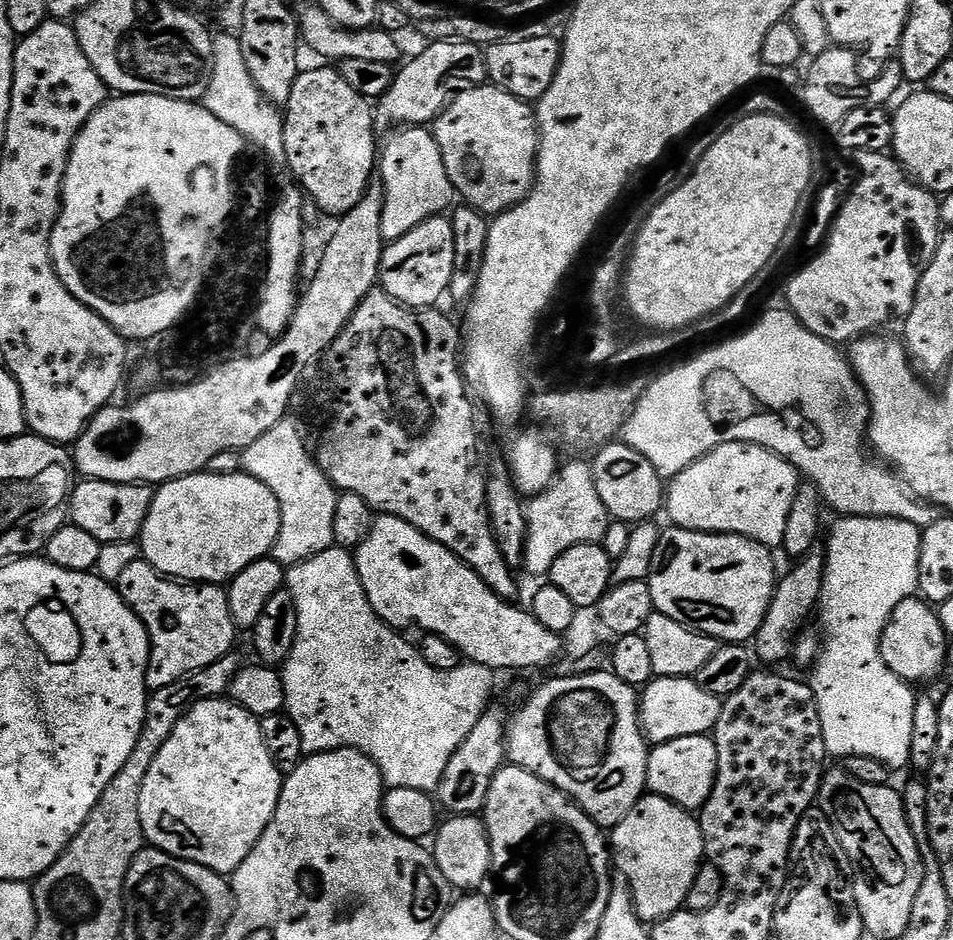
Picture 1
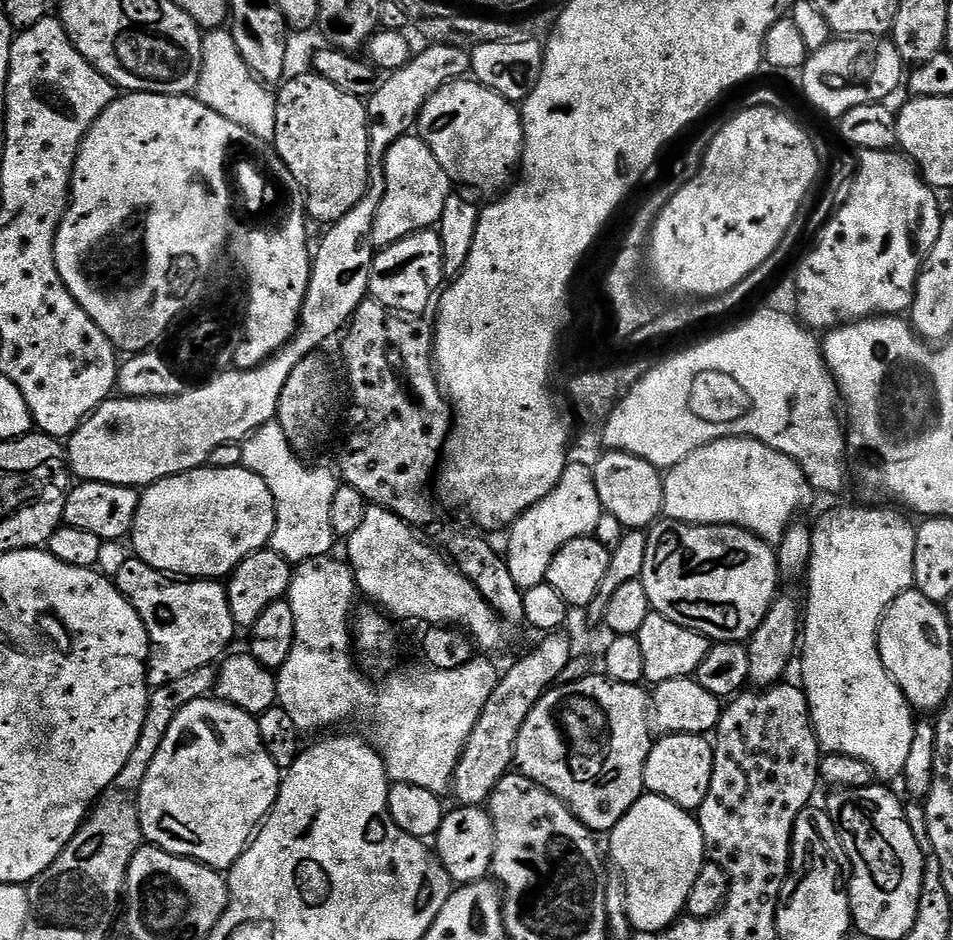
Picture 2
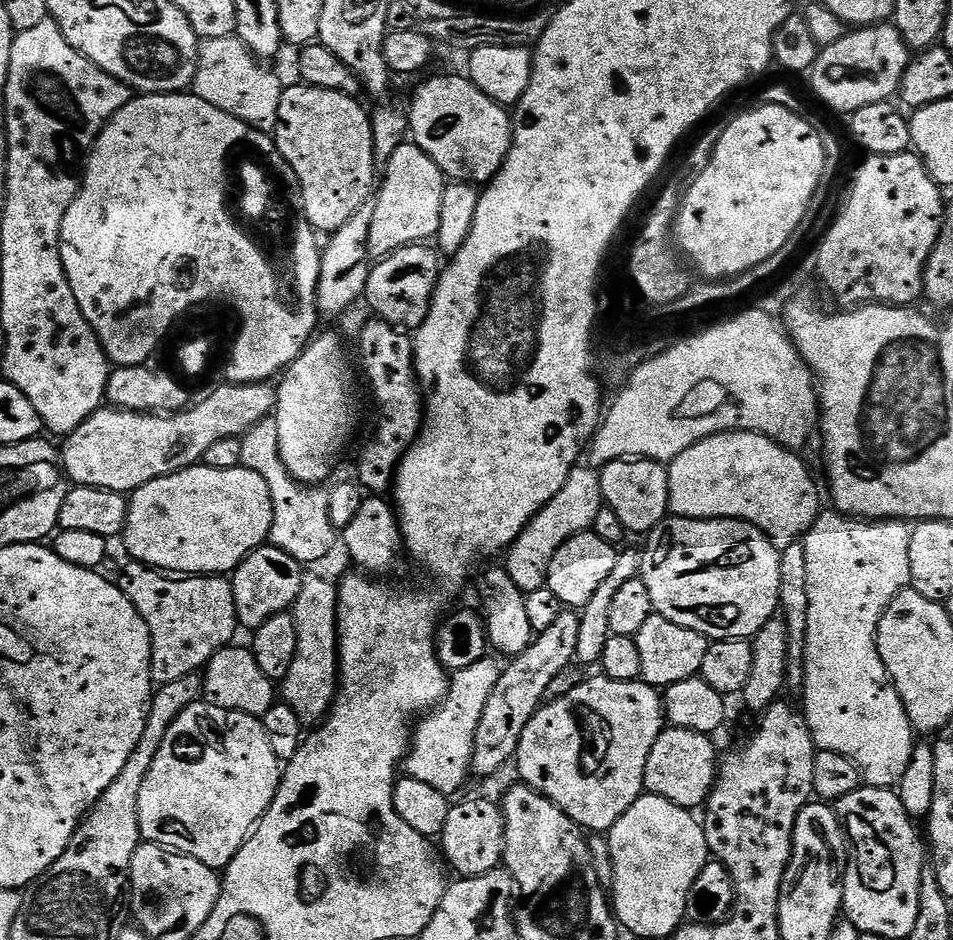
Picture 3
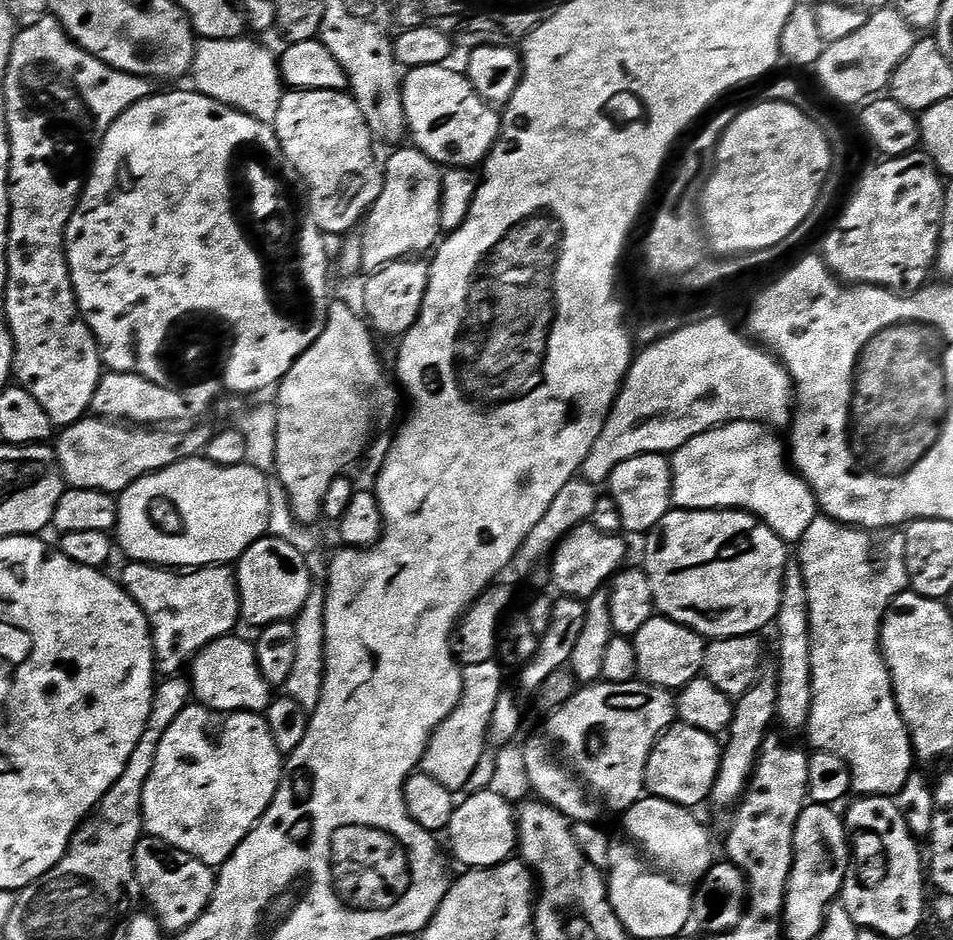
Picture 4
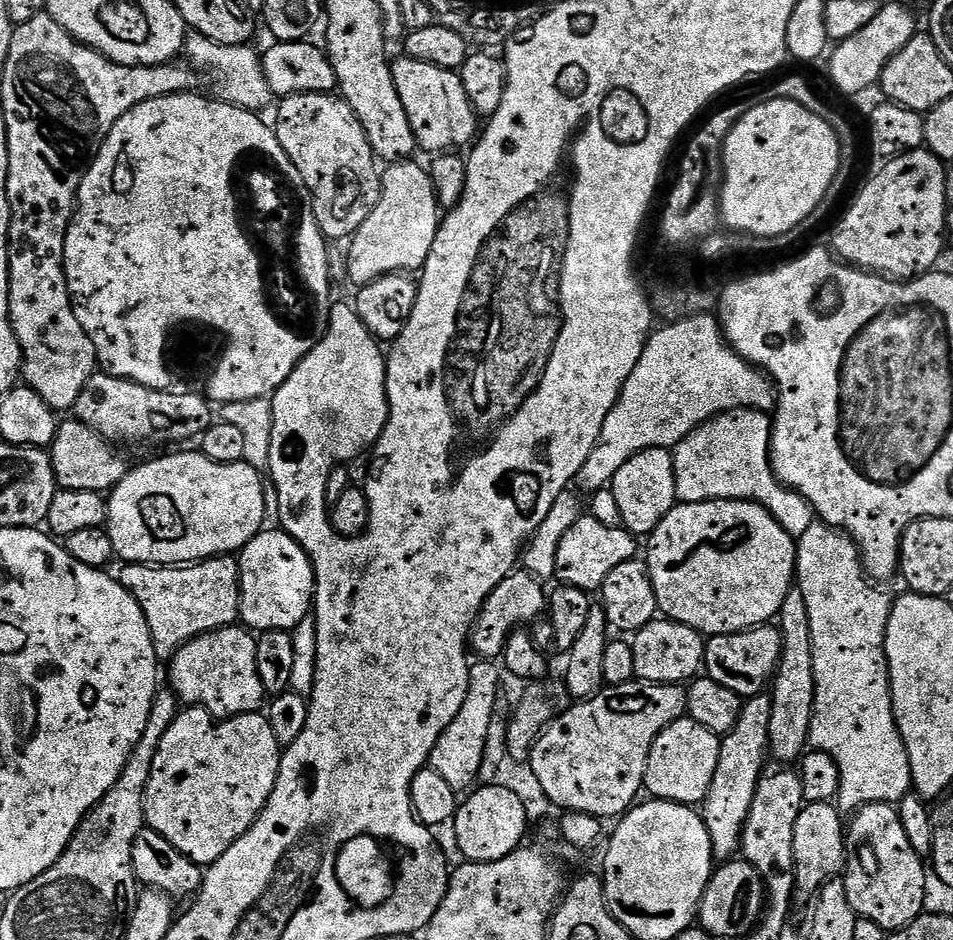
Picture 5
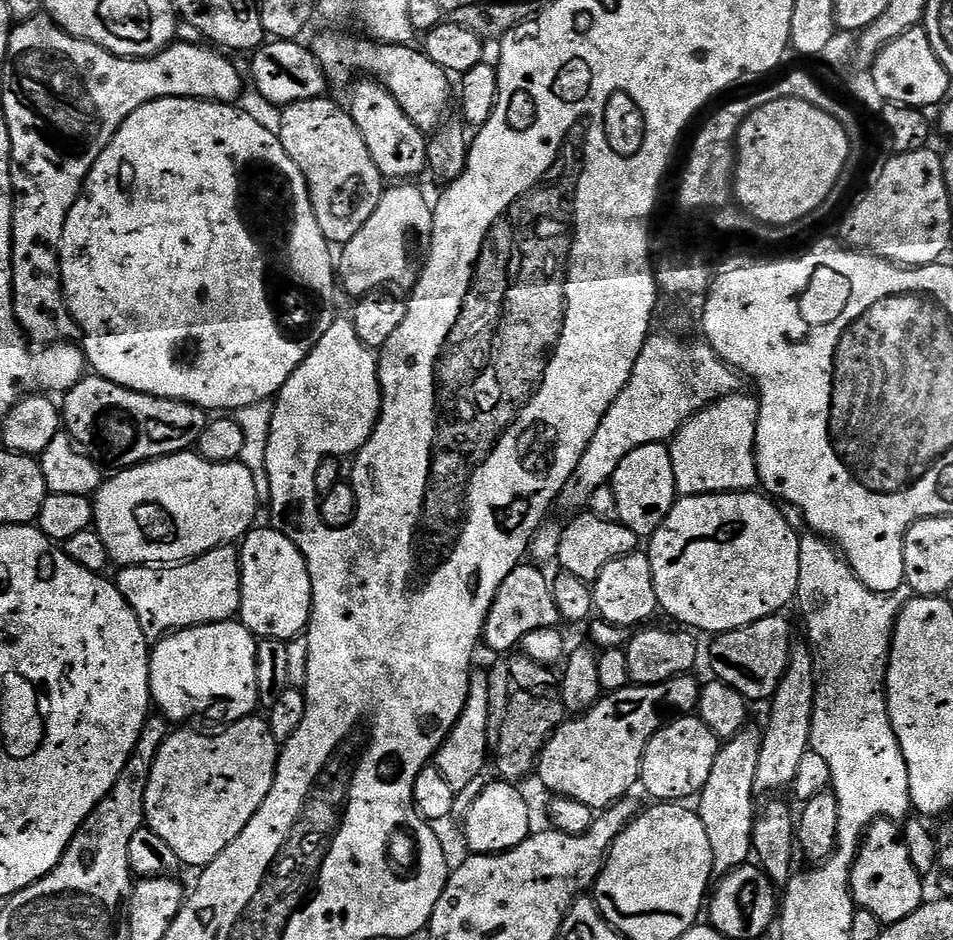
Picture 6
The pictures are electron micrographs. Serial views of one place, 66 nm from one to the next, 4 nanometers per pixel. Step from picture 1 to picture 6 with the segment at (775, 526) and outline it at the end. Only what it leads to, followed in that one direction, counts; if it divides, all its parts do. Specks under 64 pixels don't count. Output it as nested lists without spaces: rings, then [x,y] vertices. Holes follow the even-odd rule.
[[[755,395],[723,396],[707,404],[678,429],[670,441],[674,482],[680,496],[701,496],[715,492],[751,492],[761,483],[756,460],[760,402]]]

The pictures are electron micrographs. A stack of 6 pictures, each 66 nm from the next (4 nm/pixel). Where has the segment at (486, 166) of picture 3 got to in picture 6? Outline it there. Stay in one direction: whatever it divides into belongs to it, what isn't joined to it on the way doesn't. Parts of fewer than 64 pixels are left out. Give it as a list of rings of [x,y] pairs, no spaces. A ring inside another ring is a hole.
[[[328,32],[318,36],[310,47],[318,58],[329,85],[347,85],[353,79],[348,68],[357,68],[360,74],[367,74],[383,84],[385,90],[394,97],[398,106],[418,126],[420,131],[431,134],[440,127],[444,112],[444,103],[453,99],[454,92],[448,89],[449,73],[439,68],[431,58],[419,47],[406,44],[381,44],[371,38],[359,40],[356,36],[339,36],[336,32]]]

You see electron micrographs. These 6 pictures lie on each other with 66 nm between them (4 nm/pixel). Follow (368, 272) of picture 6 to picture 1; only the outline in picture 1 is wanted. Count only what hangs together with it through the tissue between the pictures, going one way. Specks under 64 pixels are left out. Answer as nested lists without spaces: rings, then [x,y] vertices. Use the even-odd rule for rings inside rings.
[[[404,126],[393,131],[388,138],[388,145],[385,148],[383,145],[378,156],[378,175],[384,183],[382,238],[385,242],[410,234],[410,230],[414,230],[432,216],[447,213],[448,203],[452,196],[454,197],[442,150],[435,135],[427,127]]]

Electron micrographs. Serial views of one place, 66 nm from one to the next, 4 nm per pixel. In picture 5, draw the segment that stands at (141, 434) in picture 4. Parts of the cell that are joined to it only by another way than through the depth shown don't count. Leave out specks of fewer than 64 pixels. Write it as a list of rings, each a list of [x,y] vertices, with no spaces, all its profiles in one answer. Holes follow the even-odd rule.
[[[69,418],[56,429],[56,437],[50,449],[56,483],[60,488],[70,490],[94,490],[101,494],[111,493],[118,482],[130,471],[127,464],[119,456],[117,449],[109,444],[94,430],[90,430],[81,420]]]

